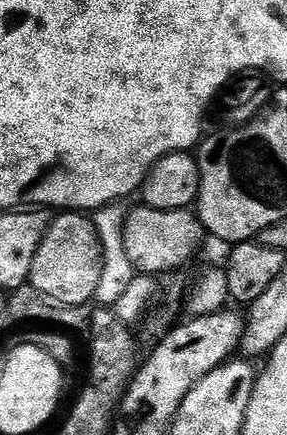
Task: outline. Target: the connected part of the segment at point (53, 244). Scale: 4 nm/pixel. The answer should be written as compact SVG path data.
M80 211L55 214L32 258L29 285L57 303L69 307L86 307L100 286L101 272L102 242L93 218Z

